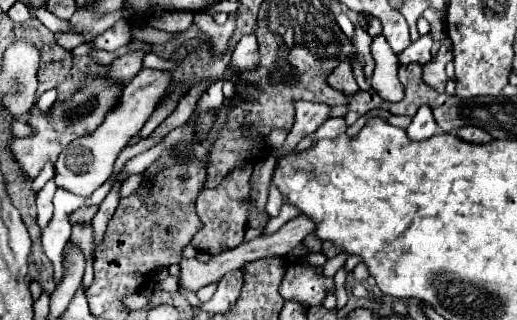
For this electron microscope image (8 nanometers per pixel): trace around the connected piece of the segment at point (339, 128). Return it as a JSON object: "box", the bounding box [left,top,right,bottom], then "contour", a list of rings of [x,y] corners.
{"box":[295,117,347,151],"contour":[[[343,117],[327,119],[317,131],[305,135],[305,137],[297,143],[295,151],[303,151],[303,149],[311,147],[311,143],[315,143],[315,141],[319,141],[319,139],[335,139],[335,137],[339,137],[339,135],[345,133],[347,127]]]}

